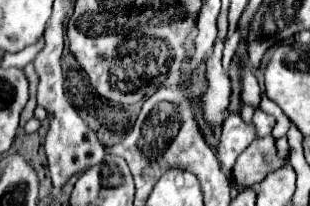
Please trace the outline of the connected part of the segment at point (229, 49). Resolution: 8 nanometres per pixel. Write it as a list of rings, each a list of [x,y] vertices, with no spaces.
[[[236,30],[236,32],[230,37],[228,37],[224,43],[222,66],[226,71],[226,73],[230,68],[230,63],[234,54],[236,53],[236,50],[239,47],[240,40],[241,40],[241,33],[239,30]]]

